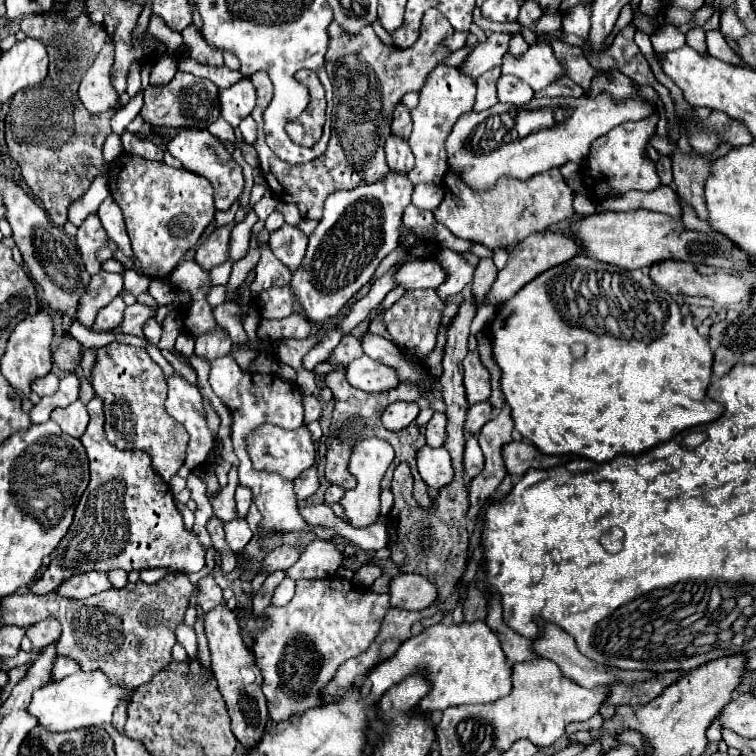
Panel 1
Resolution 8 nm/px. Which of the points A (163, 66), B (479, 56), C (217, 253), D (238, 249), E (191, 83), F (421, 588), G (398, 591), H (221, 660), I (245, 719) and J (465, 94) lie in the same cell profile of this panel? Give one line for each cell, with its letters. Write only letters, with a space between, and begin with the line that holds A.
A
B
C
D
E
F G
H I
J

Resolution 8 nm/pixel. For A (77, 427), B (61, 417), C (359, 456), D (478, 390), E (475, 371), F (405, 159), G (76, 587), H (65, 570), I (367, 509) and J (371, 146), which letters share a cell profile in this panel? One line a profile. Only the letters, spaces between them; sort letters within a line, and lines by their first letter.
A B
C I
D E
F
G
H
J

